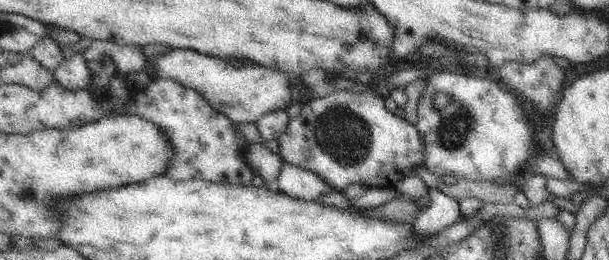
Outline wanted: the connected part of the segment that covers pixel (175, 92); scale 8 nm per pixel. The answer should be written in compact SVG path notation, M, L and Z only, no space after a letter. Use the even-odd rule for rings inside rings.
M151 79L142 94L138 94L136 90L132 96L134 98L132 104L124 104L124 107L119 108L116 113L138 114L140 118L154 122L166 132L174 148L174 156L170 168L166 168L166 176L175 181L194 178L216 184L236 186L251 184L255 176L244 160L244 150L248 146L246 138L236 130L234 122L221 112L216 112L204 96L200 96L190 88L184 88L176 80L158 79Z

